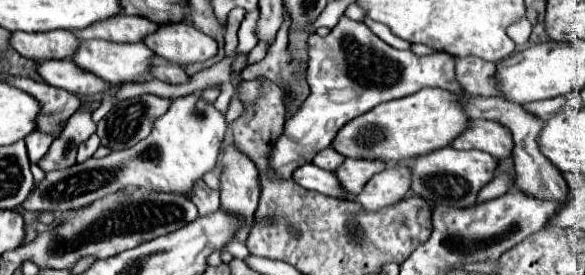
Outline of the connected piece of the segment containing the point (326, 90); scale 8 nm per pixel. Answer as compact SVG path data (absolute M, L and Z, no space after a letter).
M341 18L325 38L313 34L313 38L309 38L307 54L307 84L311 94L299 108L299 114L295 114L291 122L285 122L285 130L273 146L267 172L261 174L261 178L269 176L271 180L289 180L293 170L311 162L319 150L331 146L343 124L381 102L415 94L425 86L449 92L461 90L455 80L453 58L449 54L435 52L431 56L415 56L411 50L395 50L371 34L363 22L353 22L349 18Z

